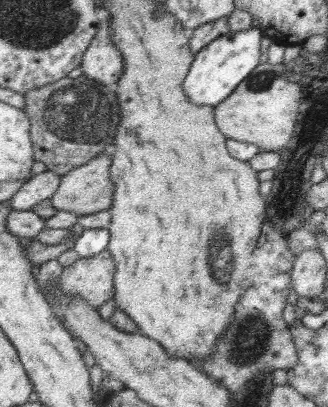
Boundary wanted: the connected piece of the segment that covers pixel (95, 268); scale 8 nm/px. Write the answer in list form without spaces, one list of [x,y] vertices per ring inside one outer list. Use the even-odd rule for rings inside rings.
[[[108,249],[90,258],[80,257],[62,270],[60,288],[70,298],[80,298],[94,310],[114,299],[115,260]]]

